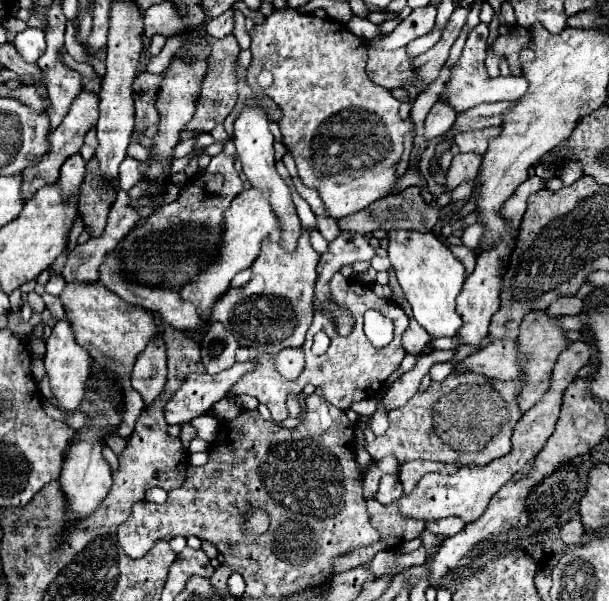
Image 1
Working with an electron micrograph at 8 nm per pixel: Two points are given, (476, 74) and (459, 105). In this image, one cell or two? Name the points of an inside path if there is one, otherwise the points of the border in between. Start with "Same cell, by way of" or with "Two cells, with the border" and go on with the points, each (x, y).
Same cell, by way of (476, 92)

